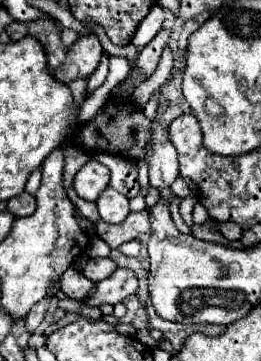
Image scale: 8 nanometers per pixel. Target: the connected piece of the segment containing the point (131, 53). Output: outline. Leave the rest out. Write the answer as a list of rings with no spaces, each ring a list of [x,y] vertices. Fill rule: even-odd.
[[[85,24],[85,26],[91,31],[95,32],[97,36],[100,38],[101,45],[103,46],[103,49],[105,52],[112,55],[118,55],[122,57],[126,57],[130,63],[134,63],[137,59],[137,48],[130,44],[127,44],[125,46],[118,46],[114,45],[109,38],[107,37],[105,30],[102,26],[98,24]]]

